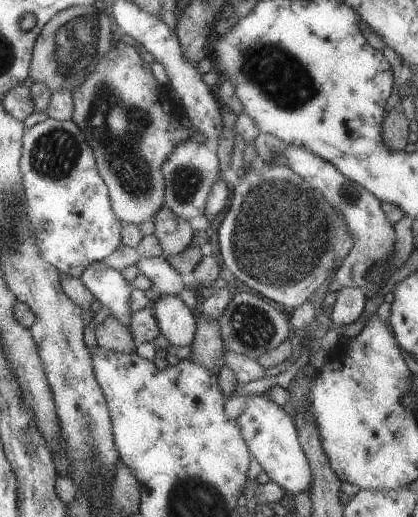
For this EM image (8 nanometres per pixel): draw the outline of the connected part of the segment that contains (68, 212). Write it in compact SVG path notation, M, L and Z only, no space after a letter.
M47 118L27 129L21 141L19 167L24 191L23 210L29 221L29 229L36 238L39 255L59 272L77 279L89 263L105 259L122 244L122 221L111 207L107 184L99 175L95 155L83 131L72 119L61 121Z

